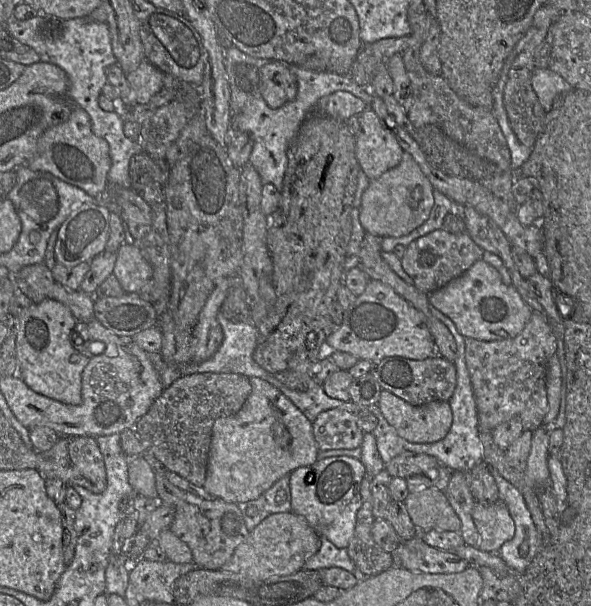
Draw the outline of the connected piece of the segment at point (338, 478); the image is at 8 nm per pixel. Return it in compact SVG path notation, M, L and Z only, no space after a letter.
M332 456L290 473L292 512L304 517L310 526L337 548L347 548L355 531L357 512L362 506L360 486L366 468L360 459Z

